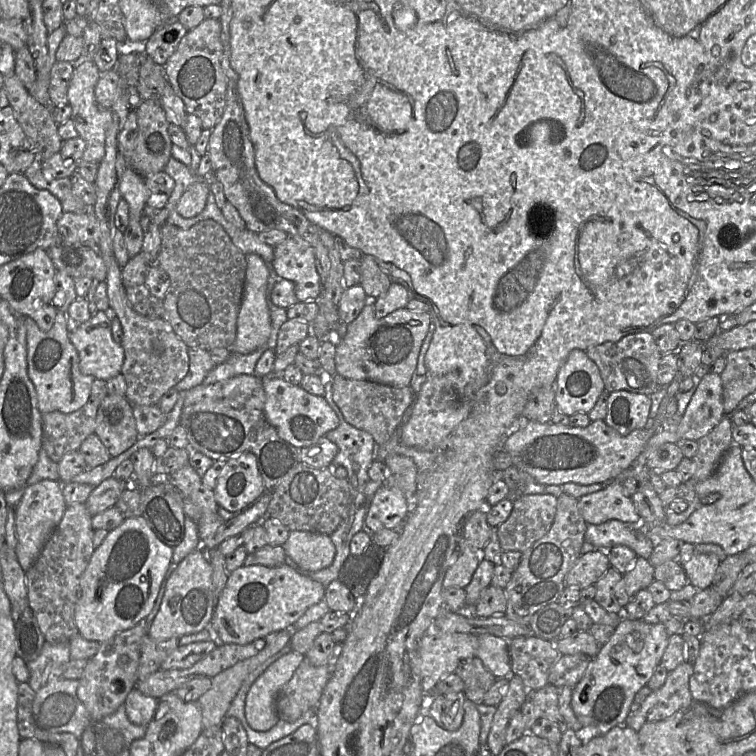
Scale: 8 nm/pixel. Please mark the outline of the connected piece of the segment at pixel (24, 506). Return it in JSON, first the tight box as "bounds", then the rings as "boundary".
{"bounds":[15,480,67,572],"boundary":[[[42,480],[29,486],[15,508],[17,535],[16,555],[20,566],[26,572],[34,564],[52,532],[60,523],[67,504],[63,497],[60,481]]]}

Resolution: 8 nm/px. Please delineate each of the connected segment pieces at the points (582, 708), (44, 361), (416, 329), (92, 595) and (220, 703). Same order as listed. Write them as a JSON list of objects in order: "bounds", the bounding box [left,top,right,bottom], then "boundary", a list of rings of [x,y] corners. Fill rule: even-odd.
[{"bounds":[571,620,669,734],"boundary":[[[621,620],[610,640],[601,645],[598,654],[591,658],[583,678],[573,689],[571,705],[584,726],[596,726],[604,734],[626,722],[636,693],[647,685],[660,664],[669,637],[662,623]]]},{"bounds":[25,312,96,414],"boundary":[[[57,312],[53,326],[48,331],[42,331],[37,323],[30,317],[25,317],[26,340],[27,340],[27,372],[33,382],[37,394],[38,408],[42,414],[60,411],[72,413],[80,409],[88,400],[93,381],[96,379],[91,375],[84,375],[79,366],[79,355],[77,349],[69,339],[67,319],[65,313]]]},{"bounds":[336,301,430,387],"boundary":[[[368,301],[359,316],[347,324],[346,334],[336,346],[336,373],[352,380],[372,381],[392,387],[409,386],[430,323],[430,313],[415,313],[407,308],[377,318],[373,301]]]},{"bounds":[75,516,173,643],"boundary":[[[142,516],[124,519],[97,547],[81,576],[75,623],[79,634],[103,643],[145,621],[171,563],[173,548],[162,543]]]},{"bounds":[197,627,296,729],"boundary":[[[293,627],[279,631],[276,639],[269,641],[257,655],[237,662],[212,678],[210,689],[197,700],[202,712],[202,729],[221,726],[246,677],[289,644],[295,630],[296,628]]]}]

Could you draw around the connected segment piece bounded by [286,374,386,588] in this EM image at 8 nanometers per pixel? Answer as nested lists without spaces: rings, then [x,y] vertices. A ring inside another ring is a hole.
[[[324,374],[324,388],[325,388],[324,398],[327,401],[327,403],[330,405],[330,407],[336,413],[339,419],[339,425],[335,429],[327,432],[325,434],[325,437],[328,438],[333,443],[335,443],[338,447],[338,452],[336,456],[334,457],[331,464],[335,467],[342,466],[347,470],[347,479],[351,485],[351,499],[350,499],[350,504],[348,508],[348,514],[346,518],[338,526],[338,528],[331,535],[329,535],[331,541],[333,542],[336,548],[336,554],[330,566],[324,569],[312,572],[312,571],[300,570],[300,568],[296,564],[292,563],[290,560],[286,561],[288,564],[294,567],[297,571],[321,583],[325,588],[332,581],[338,579],[340,568],[343,562],[345,561],[345,559],[350,554],[350,542],[351,542],[352,537],[360,530],[364,530],[369,535],[372,536],[373,532],[369,528],[367,528],[364,524],[365,516],[368,510],[368,504],[371,498],[374,496],[375,492],[380,487],[382,487],[383,484],[386,484],[385,482],[384,483],[375,482],[375,481],[370,480],[368,476],[368,470],[371,463],[375,459],[375,452],[376,452],[377,444],[375,443],[371,434],[369,434],[368,432],[364,430],[361,430],[352,426],[345,420],[340,408],[337,406],[337,404],[334,402],[332,398],[332,380],[333,379],[331,376],[326,376]]]

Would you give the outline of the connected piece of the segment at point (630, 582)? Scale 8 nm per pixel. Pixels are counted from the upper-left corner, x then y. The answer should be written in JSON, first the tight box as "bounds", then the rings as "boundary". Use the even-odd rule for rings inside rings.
{"bounds":[617,557,655,607],"boundary":[[[637,557],[632,568],[623,575],[623,580],[618,585],[617,599],[622,607],[625,607],[640,590],[647,589],[655,580],[654,568],[648,559]]]}

